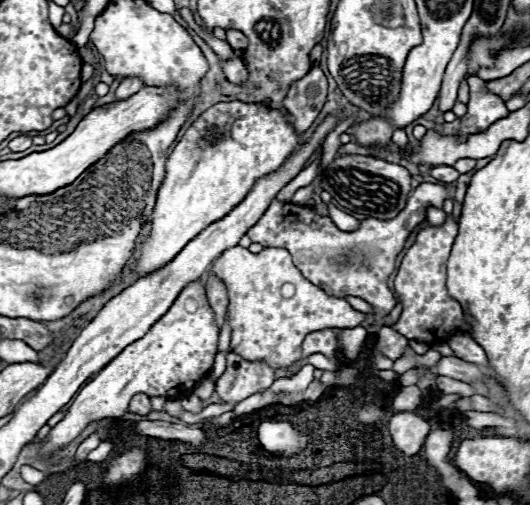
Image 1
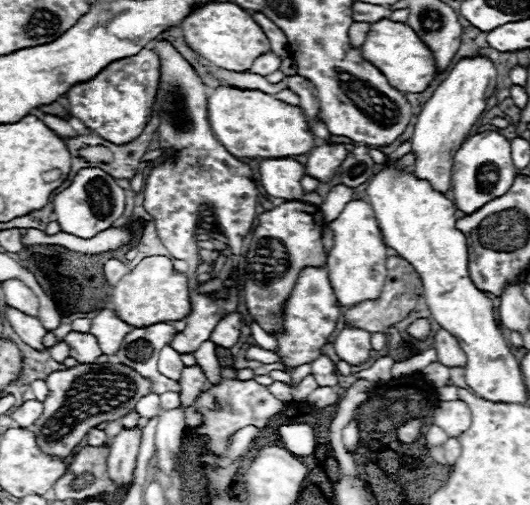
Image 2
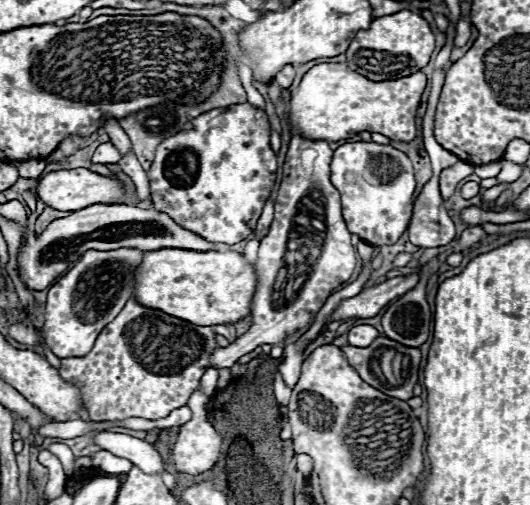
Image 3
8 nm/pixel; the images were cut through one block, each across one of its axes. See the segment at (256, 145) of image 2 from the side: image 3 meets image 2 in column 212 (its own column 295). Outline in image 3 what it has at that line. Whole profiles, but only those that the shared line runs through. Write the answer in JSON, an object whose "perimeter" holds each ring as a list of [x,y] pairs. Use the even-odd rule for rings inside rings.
{"perimeter":[[[318,64],[304,74],[298,90],[290,98],[290,130],[302,138],[326,142],[346,140],[364,130],[380,132],[390,140],[412,142],[416,136],[414,118],[424,88],[426,74],[422,72],[398,80],[372,82],[346,64]]]}

